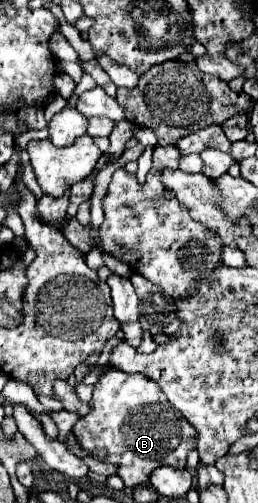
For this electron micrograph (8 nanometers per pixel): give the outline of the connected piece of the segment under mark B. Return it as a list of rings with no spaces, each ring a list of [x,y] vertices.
[[[108,369],[100,381],[94,385],[94,395],[90,401],[90,413],[80,417],[80,421],[74,425],[76,439],[84,449],[106,449],[110,463],[120,465],[118,475],[124,479],[126,487],[138,487],[148,481],[150,473],[156,467],[170,465],[176,469],[186,467],[186,455],[188,451],[196,449],[198,443],[198,431],[184,419],[168,419],[168,401],[164,393],[160,391],[158,383],[148,379],[146,375],[128,375],[120,369]]]

